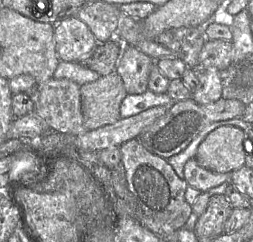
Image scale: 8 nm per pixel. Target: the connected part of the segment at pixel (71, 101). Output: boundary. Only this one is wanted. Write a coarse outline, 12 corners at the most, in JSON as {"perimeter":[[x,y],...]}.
{"perimeter":[[54,77],[34,113],[51,131],[82,135],[81,86]]}

